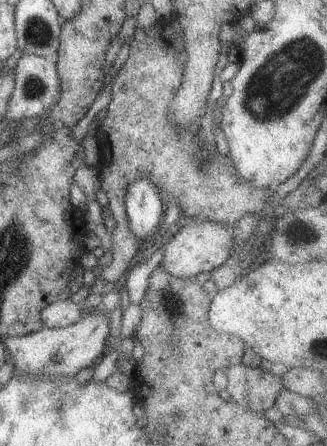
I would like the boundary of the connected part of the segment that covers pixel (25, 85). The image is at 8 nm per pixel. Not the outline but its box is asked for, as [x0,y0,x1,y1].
[4,53,60,126]

